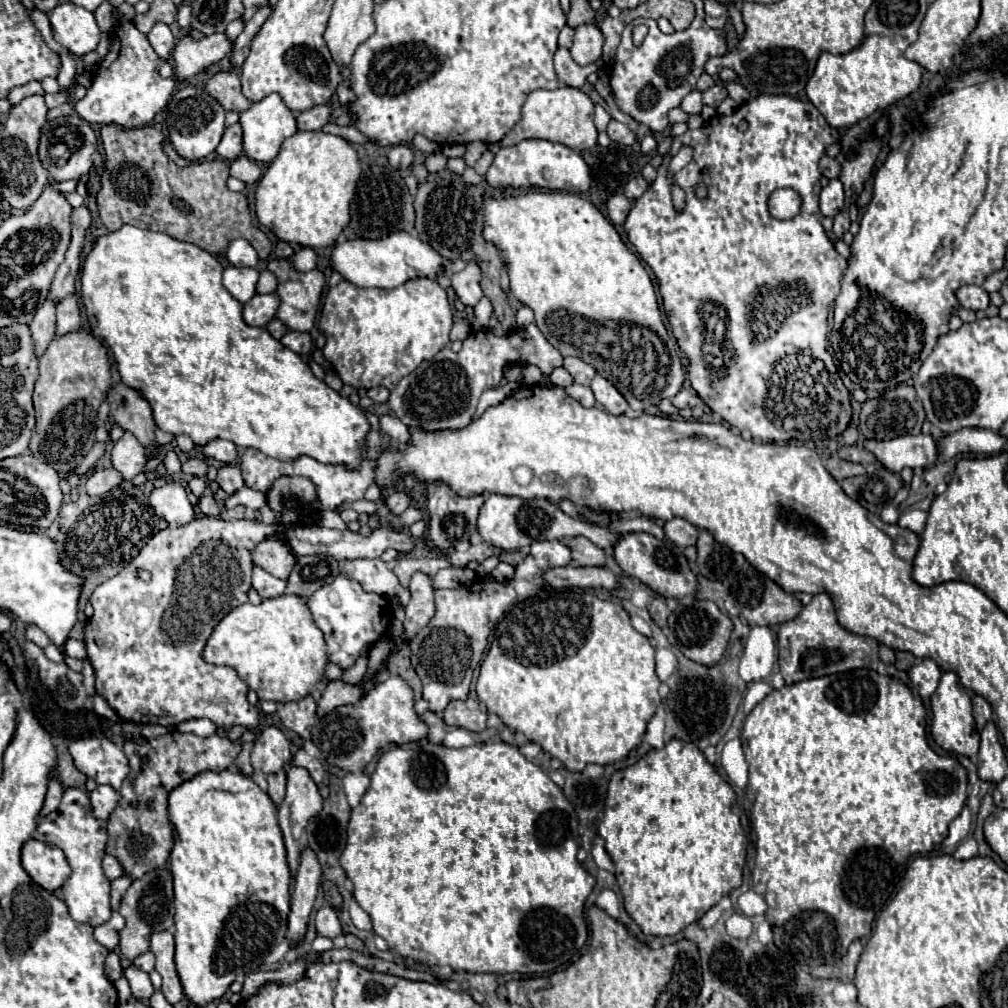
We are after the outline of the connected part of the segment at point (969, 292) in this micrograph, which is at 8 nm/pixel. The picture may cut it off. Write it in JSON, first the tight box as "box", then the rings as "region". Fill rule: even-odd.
{"box":[956,286,990,310],"region":[[[960,286],[956,290],[956,298],[960,302],[962,308],[968,308],[968,310],[986,310],[988,304],[990,304],[990,298],[988,298],[988,292],[982,290],[980,286]]]}

